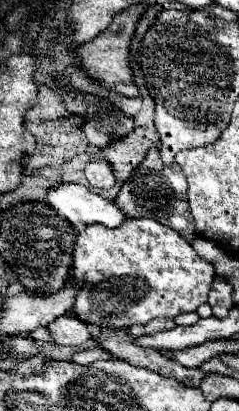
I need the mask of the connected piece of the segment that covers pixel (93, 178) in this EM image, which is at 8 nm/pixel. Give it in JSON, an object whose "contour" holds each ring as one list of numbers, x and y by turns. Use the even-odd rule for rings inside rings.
{"contour":[[104,159,90,161,86,165,86,179,92,187,98,187,98,189,110,189,114,185,114,173]]}

